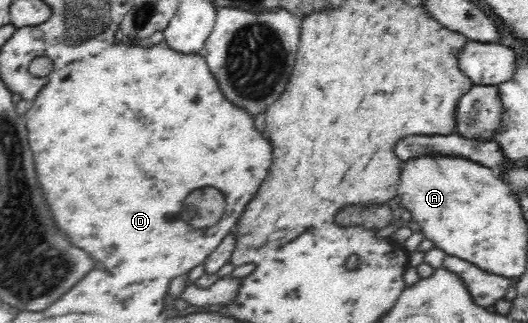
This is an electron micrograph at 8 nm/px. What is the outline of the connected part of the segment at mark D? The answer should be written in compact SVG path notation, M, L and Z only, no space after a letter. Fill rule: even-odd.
M165 40L157 42L151 47L140 45L138 41L120 42L103 49L99 55L72 61L61 69L53 70L49 78L49 83L46 83L45 87L36 95L31 107L23 116L27 121L27 129L29 129L29 145L33 149L39 183L41 183L41 189L45 191L45 197L51 205L51 211L55 215L57 225L71 237L71 241L75 245L89 251L111 273L119 273L125 269L131 269L131 271L141 269L143 271L141 277L145 277L145 279L165 278L171 281L203 264L209 255L217 249L217 246L221 245L221 241L227 237L231 227L237 223L237 219L245 211L245 205L259 191L259 187L261 187L263 179L267 177L269 167L273 163L273 147L271 147L269 139L261 131L255 129L255 121L245 109L241 109L225 99L225 95L219 89L217 79L207 66L205 56L199 52L190 54L177 52L173 48L169 48L169 44ZM205 185L217 187L225 195L225 201L227 201L225 217L215 227L209 227L205 231L177 231L177 229L173 229L173 227L177 227L175 221L181 221L179 219L181 205L163 205L163 203L183 203L185 197L193 189L199 189Z

